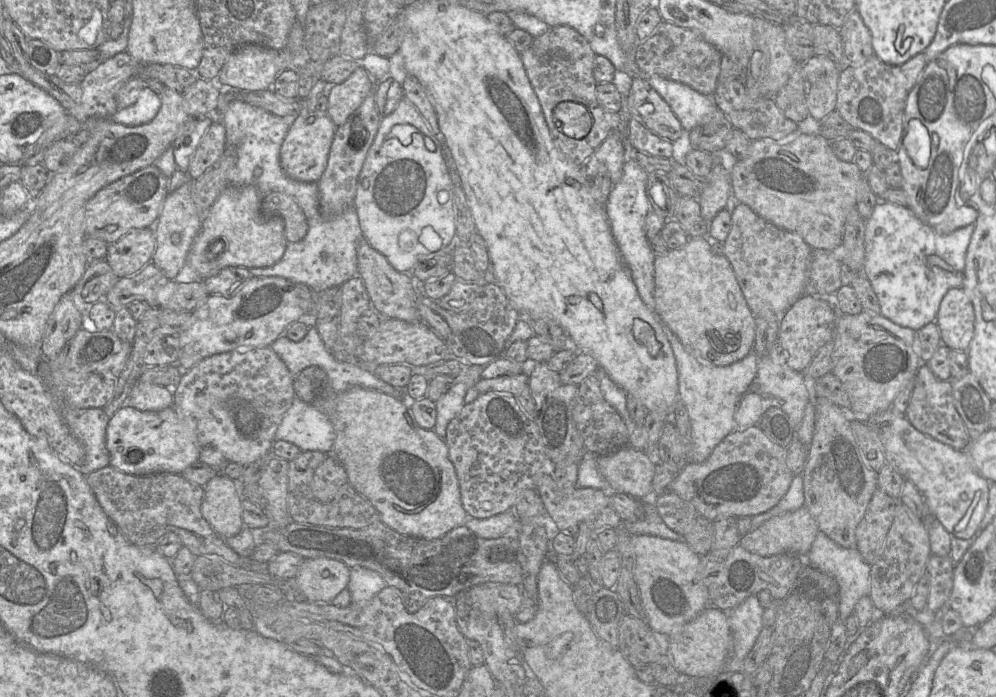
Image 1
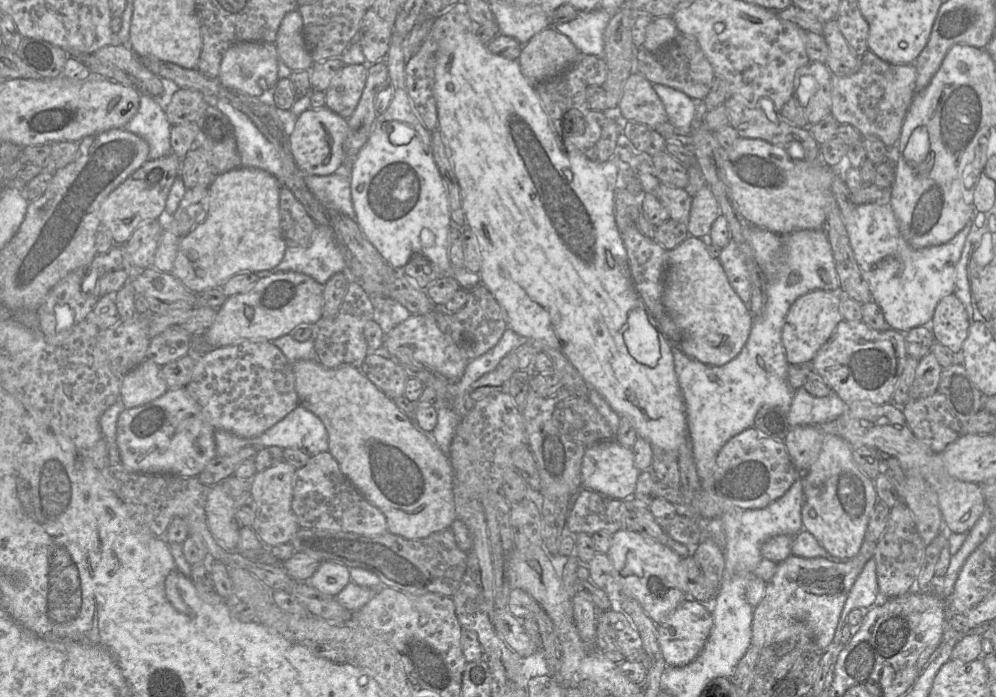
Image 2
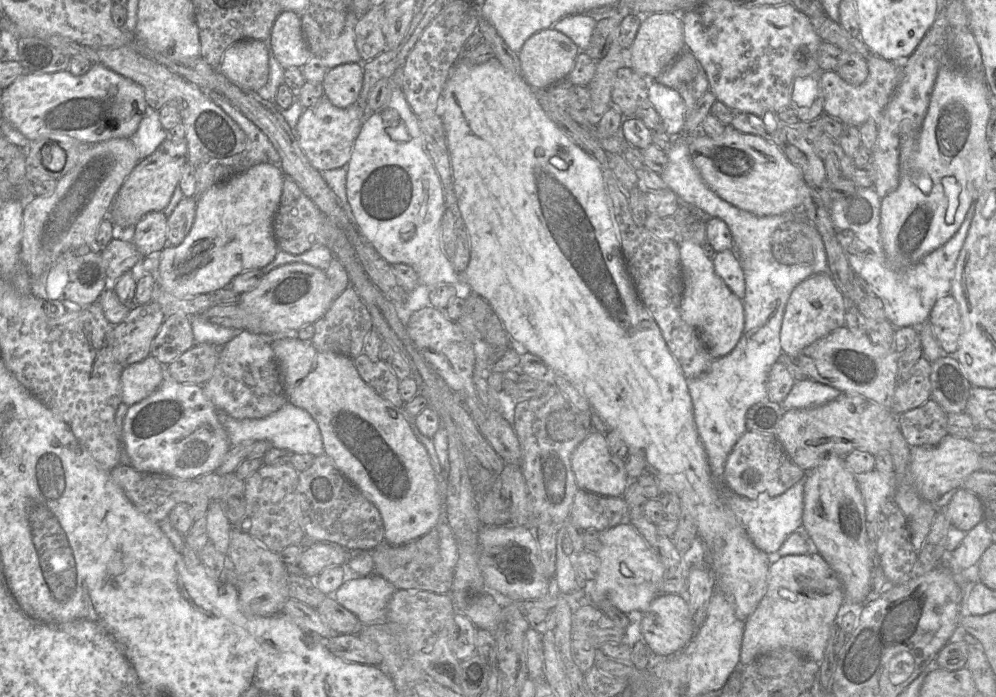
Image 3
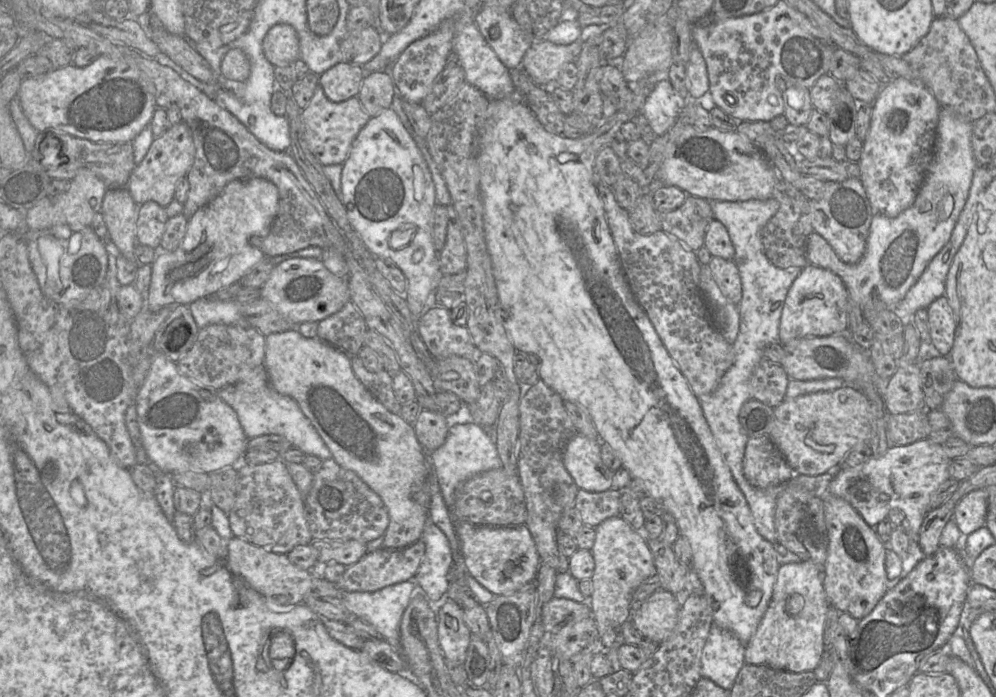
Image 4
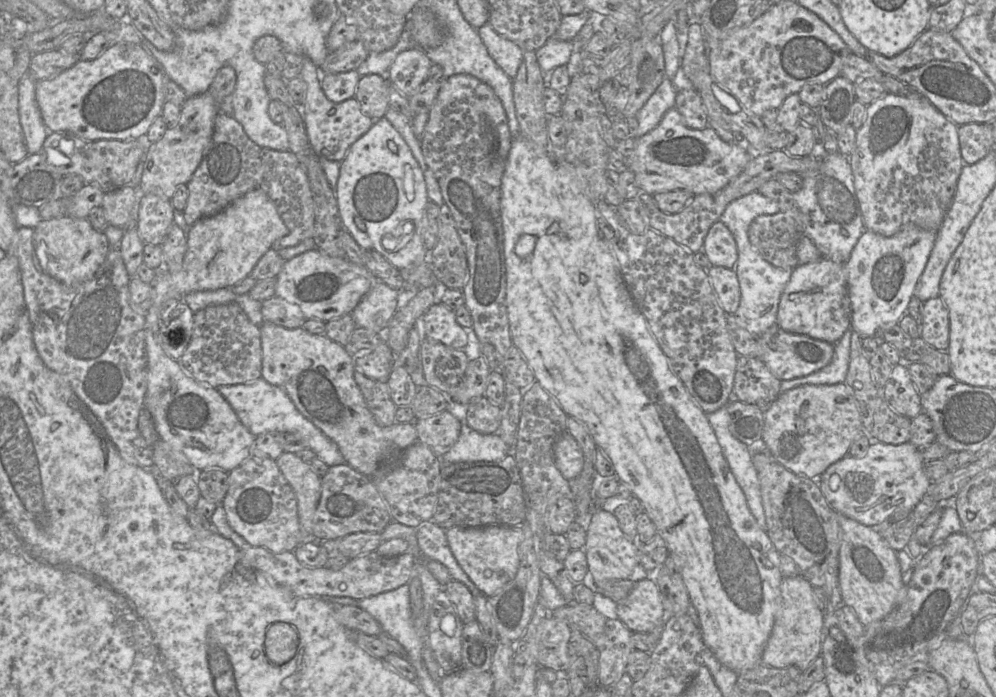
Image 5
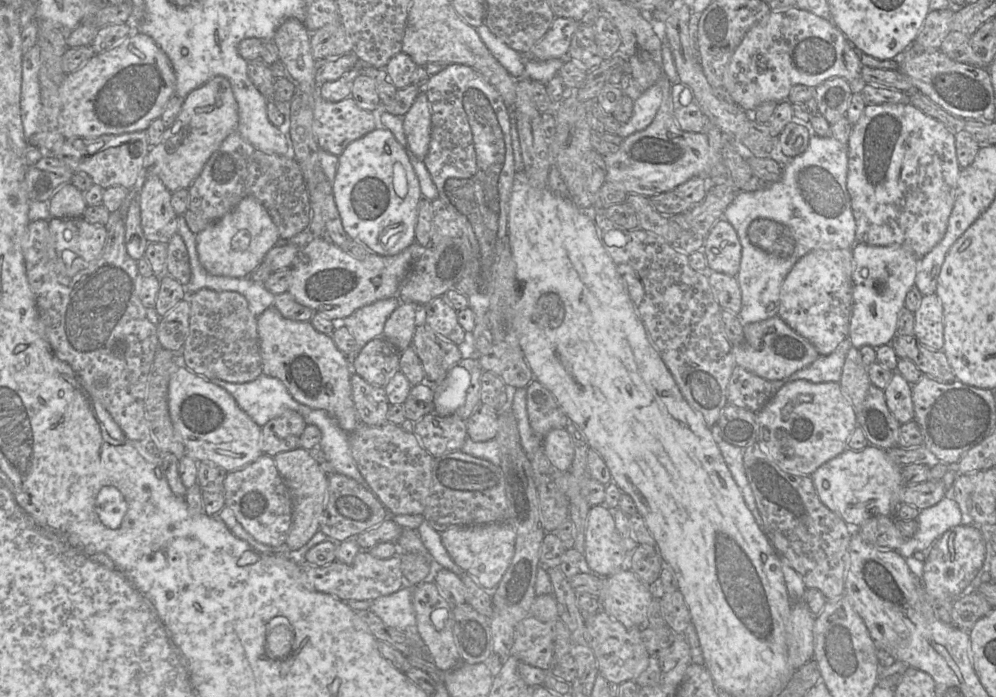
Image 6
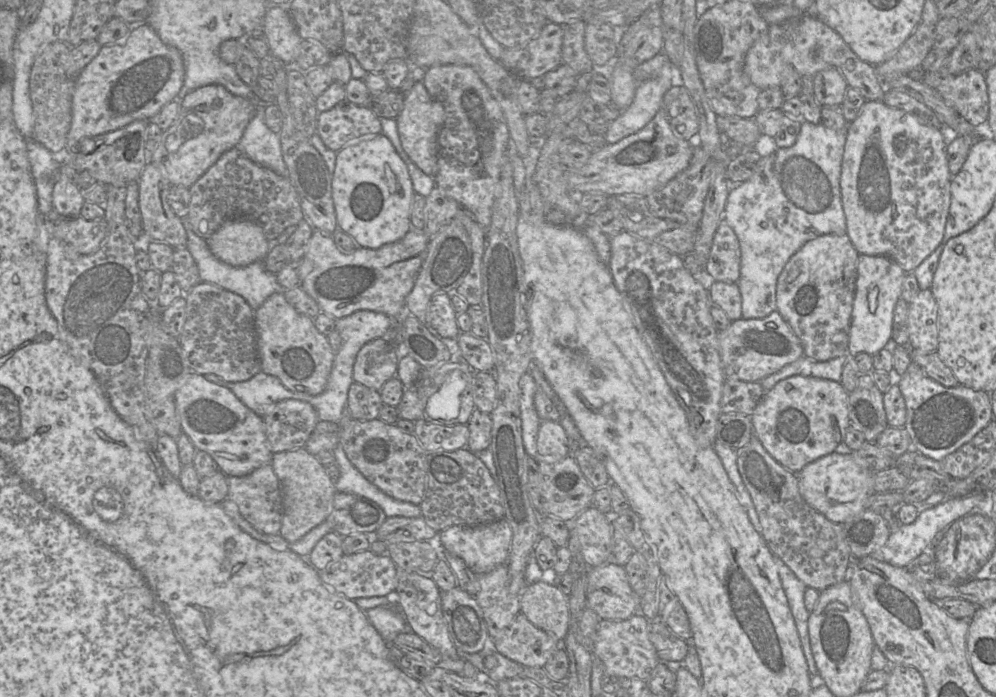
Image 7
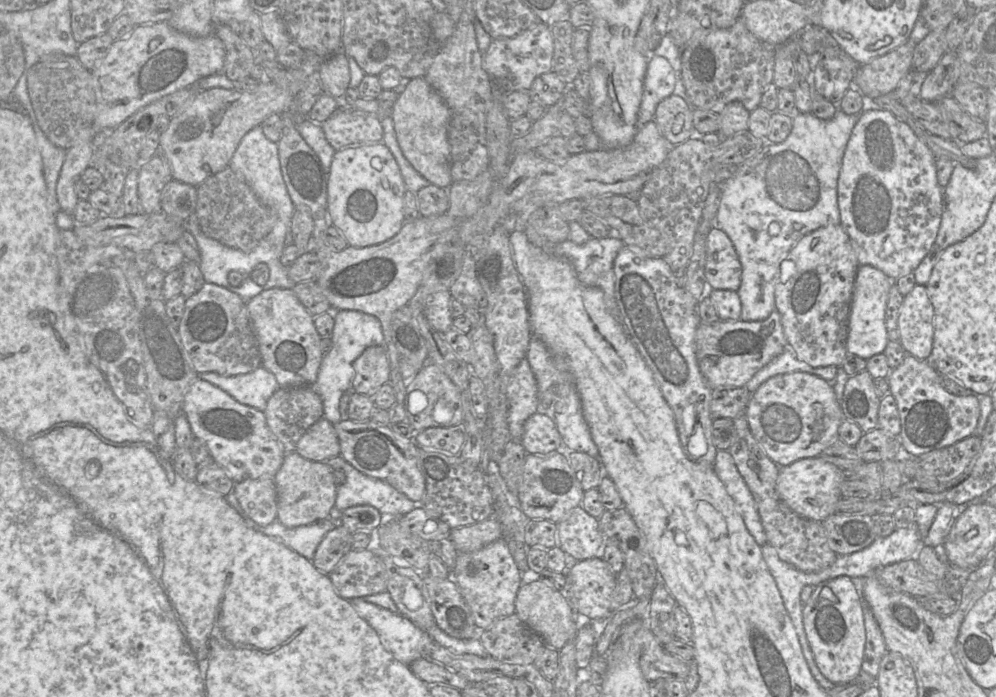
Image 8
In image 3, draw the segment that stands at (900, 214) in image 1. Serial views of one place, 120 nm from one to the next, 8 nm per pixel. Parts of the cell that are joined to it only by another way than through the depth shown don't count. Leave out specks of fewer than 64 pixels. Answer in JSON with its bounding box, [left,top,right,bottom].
[831,187,976,329]

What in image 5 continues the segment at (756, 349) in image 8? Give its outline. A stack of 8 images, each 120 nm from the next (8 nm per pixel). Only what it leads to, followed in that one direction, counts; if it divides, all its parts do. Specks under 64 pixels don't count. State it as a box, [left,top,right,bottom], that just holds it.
[759,323,834,380]

